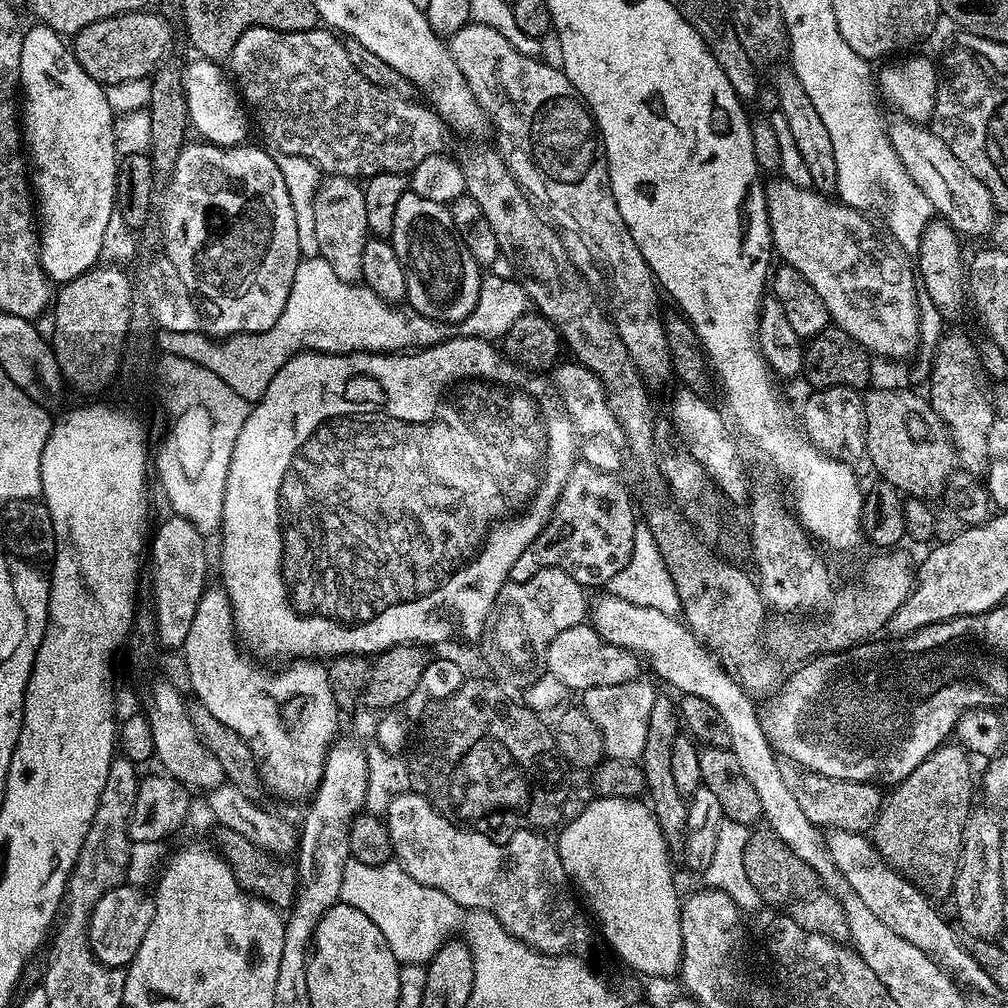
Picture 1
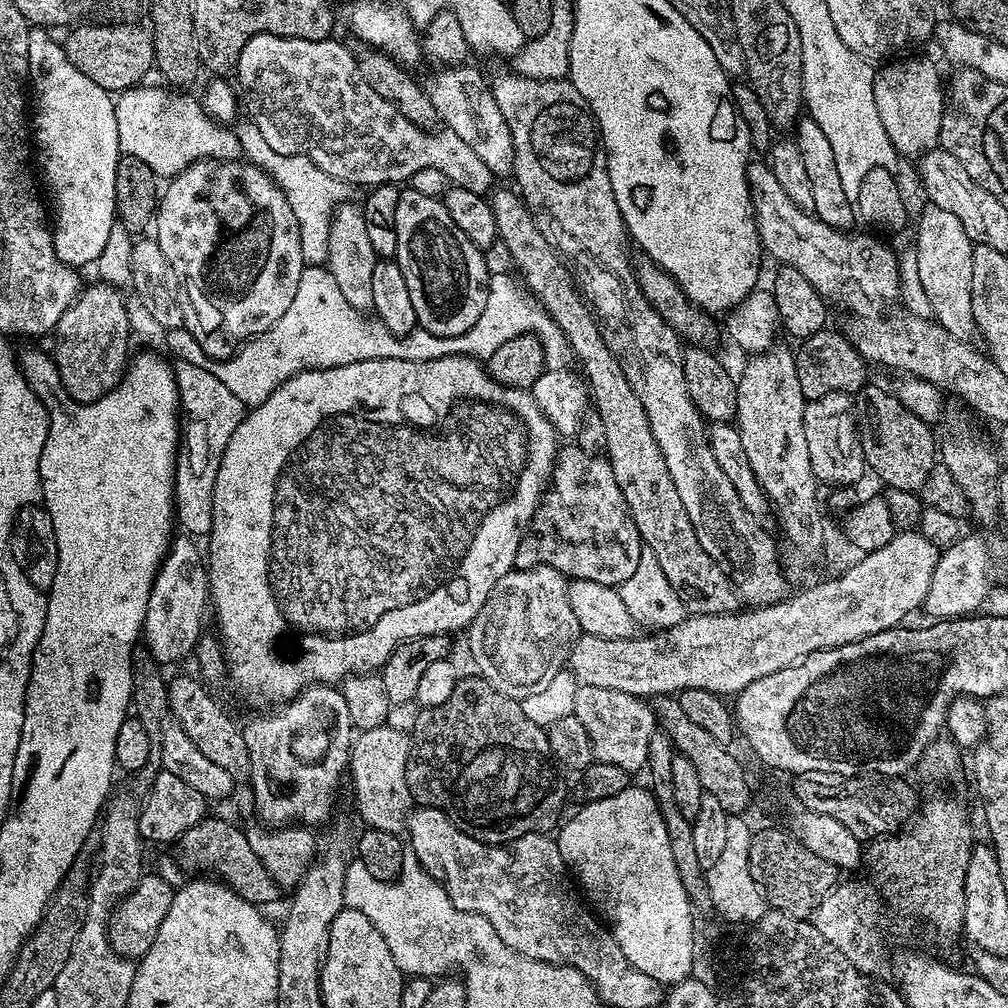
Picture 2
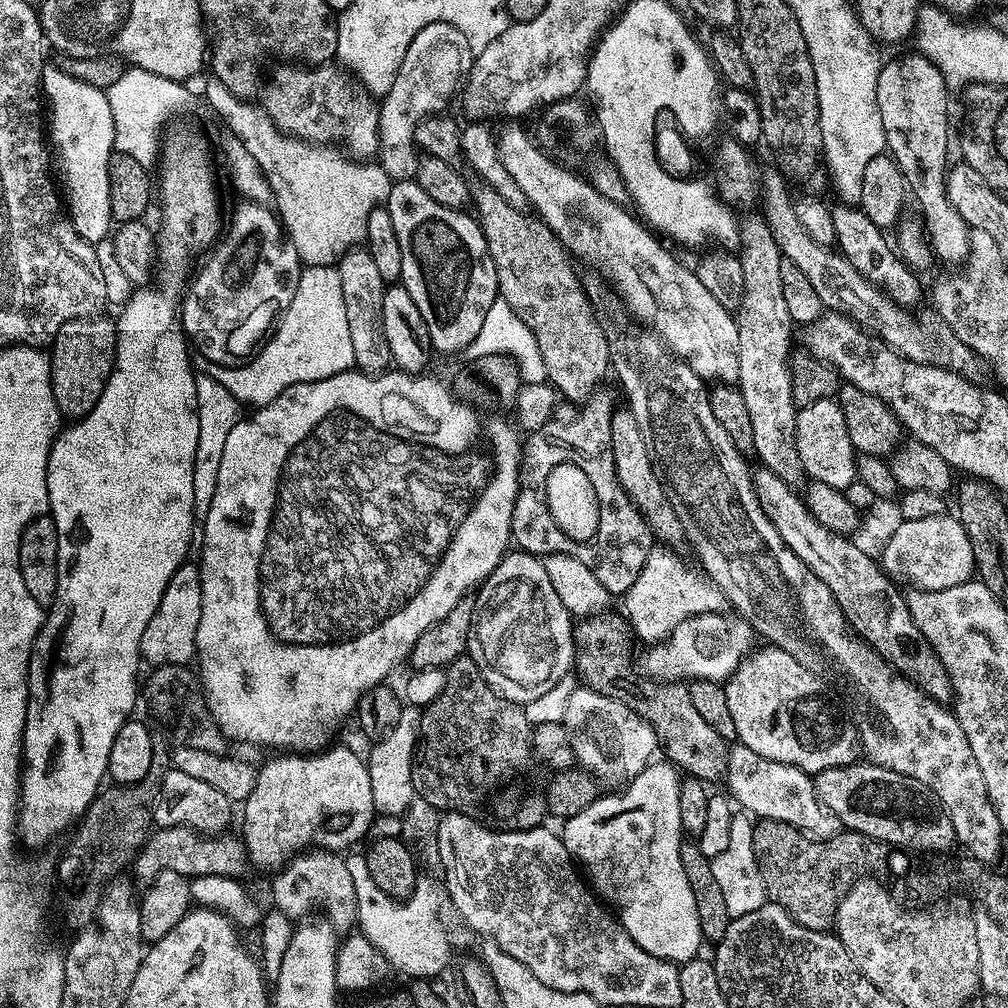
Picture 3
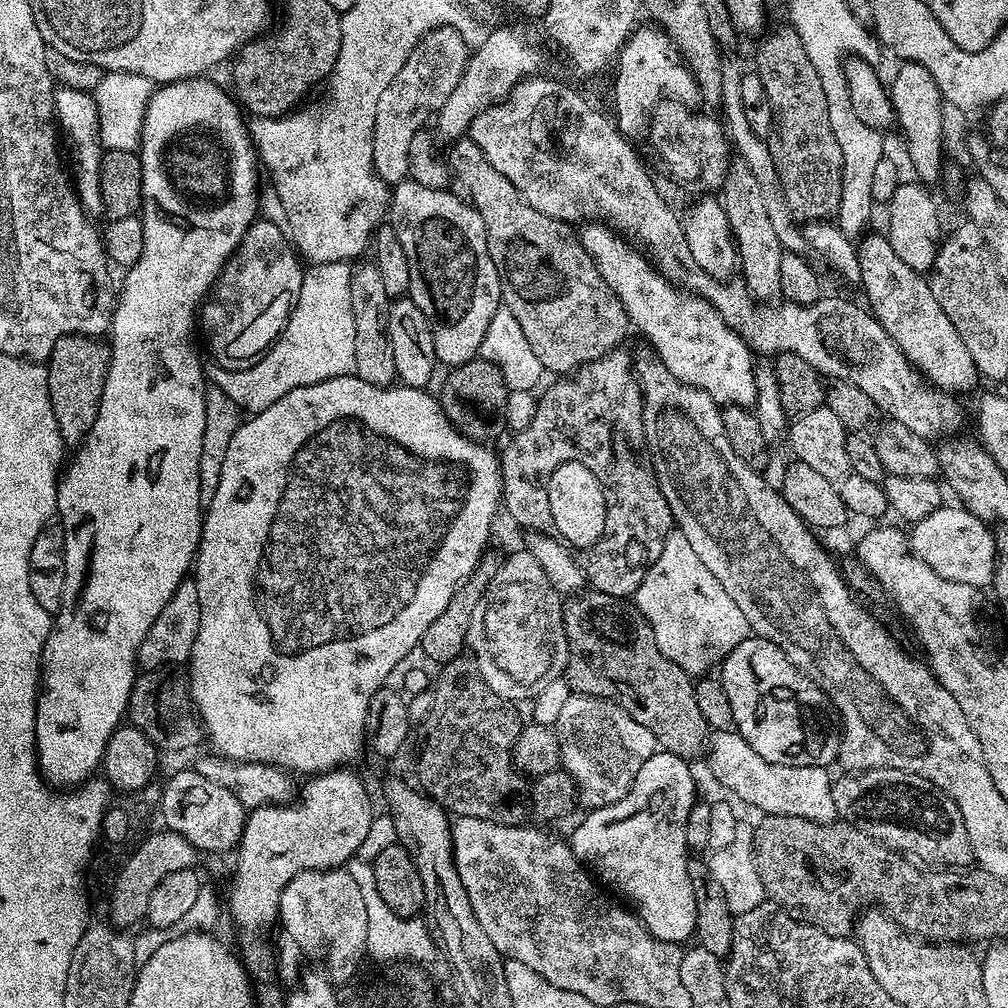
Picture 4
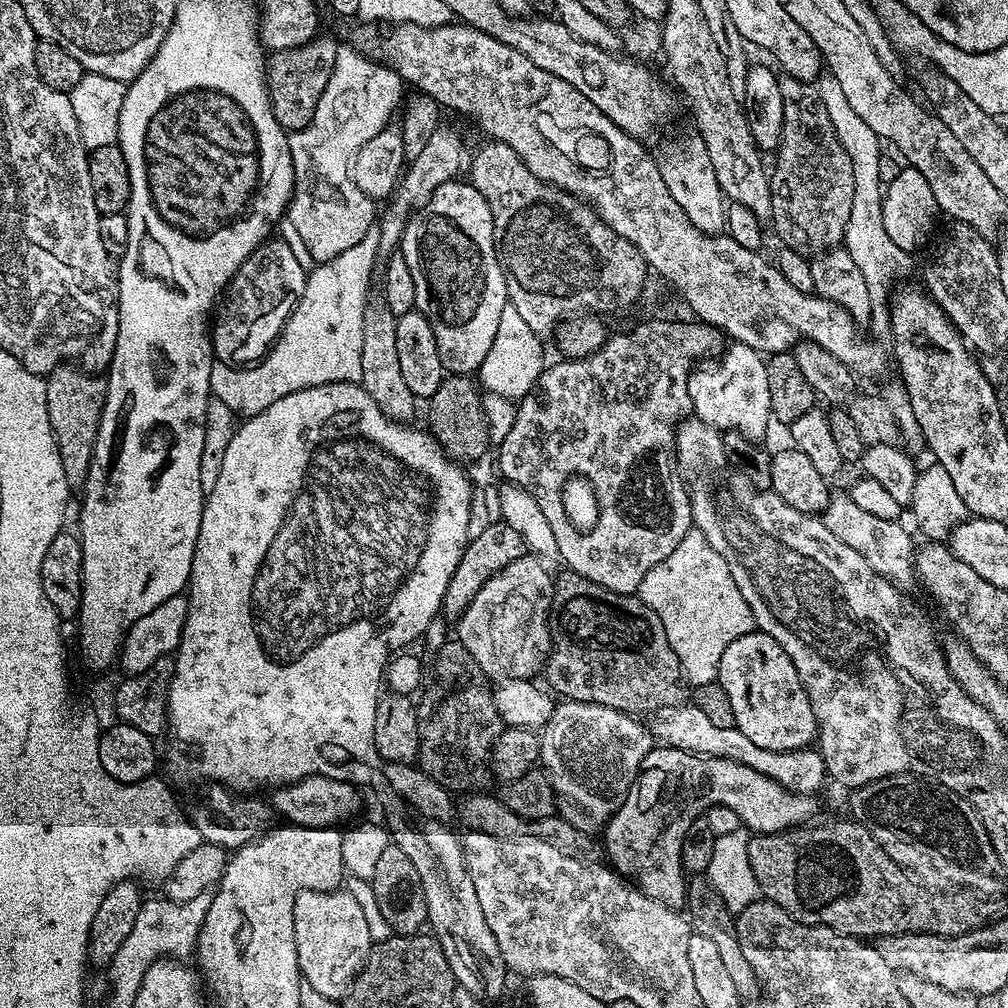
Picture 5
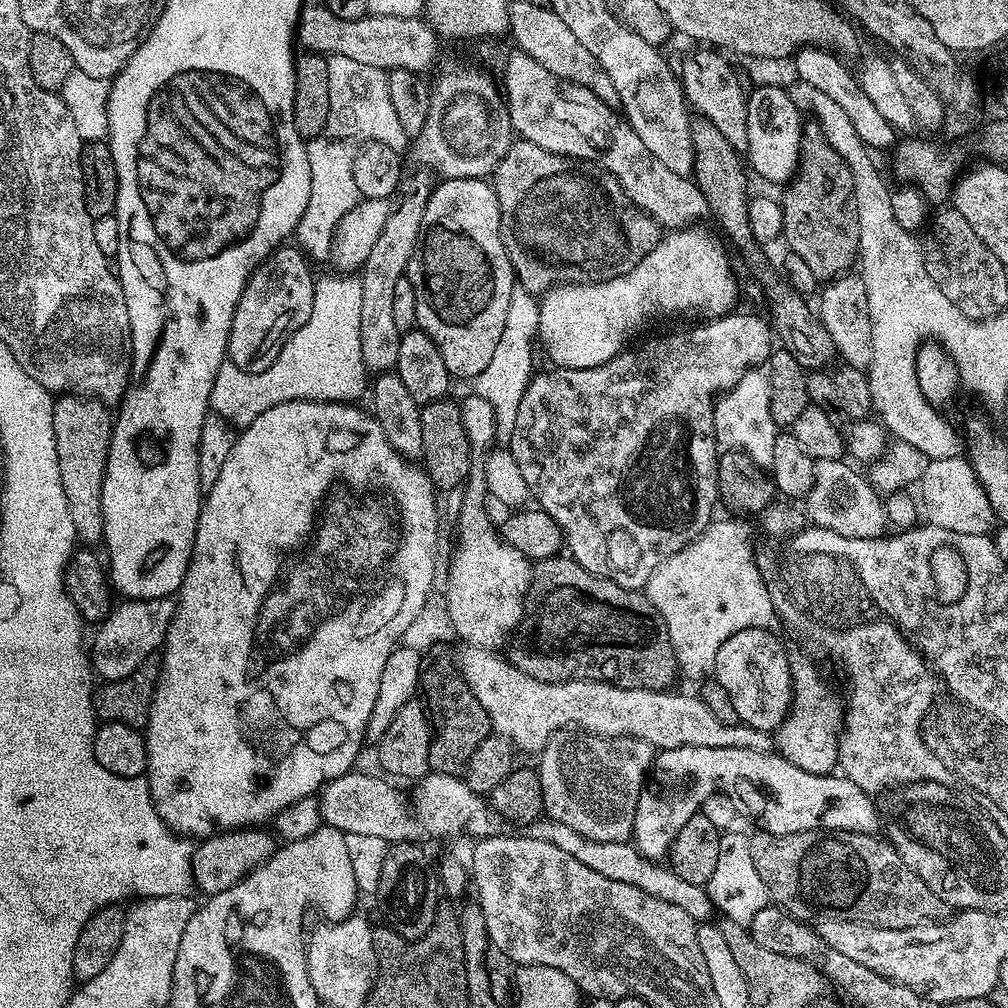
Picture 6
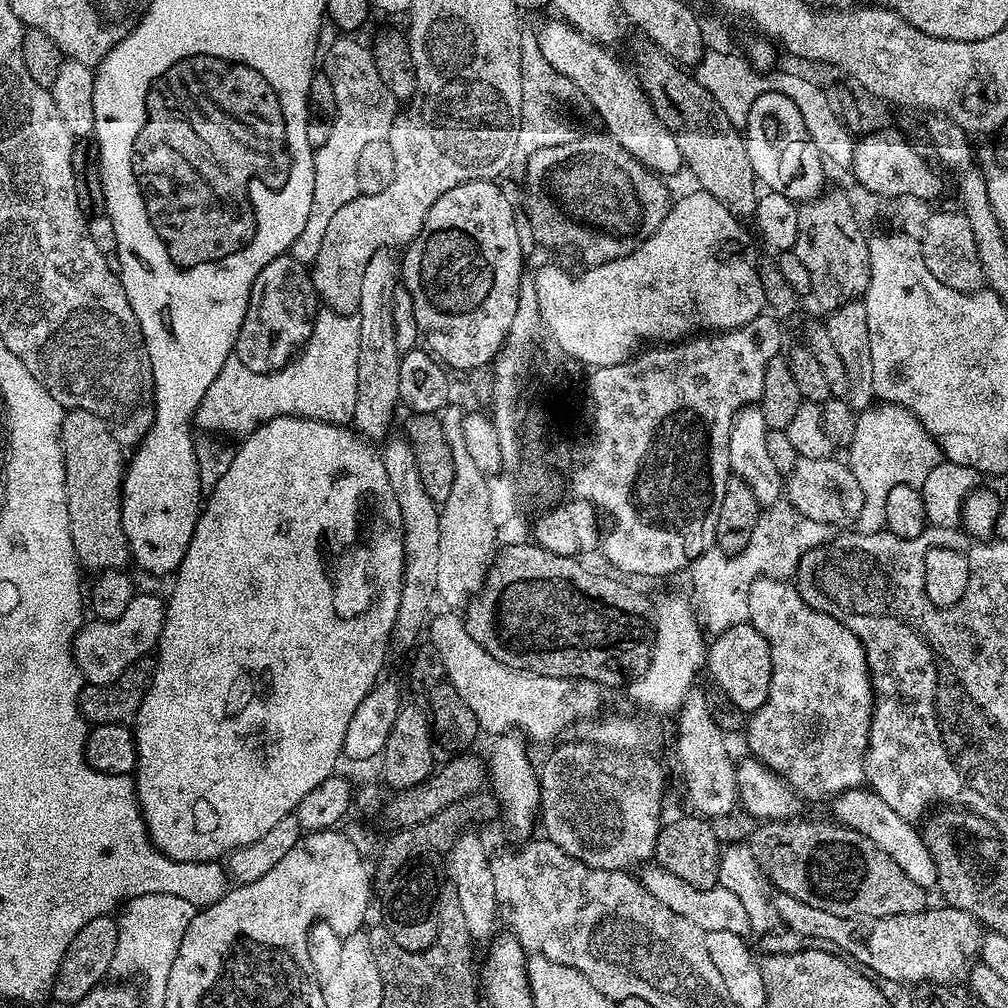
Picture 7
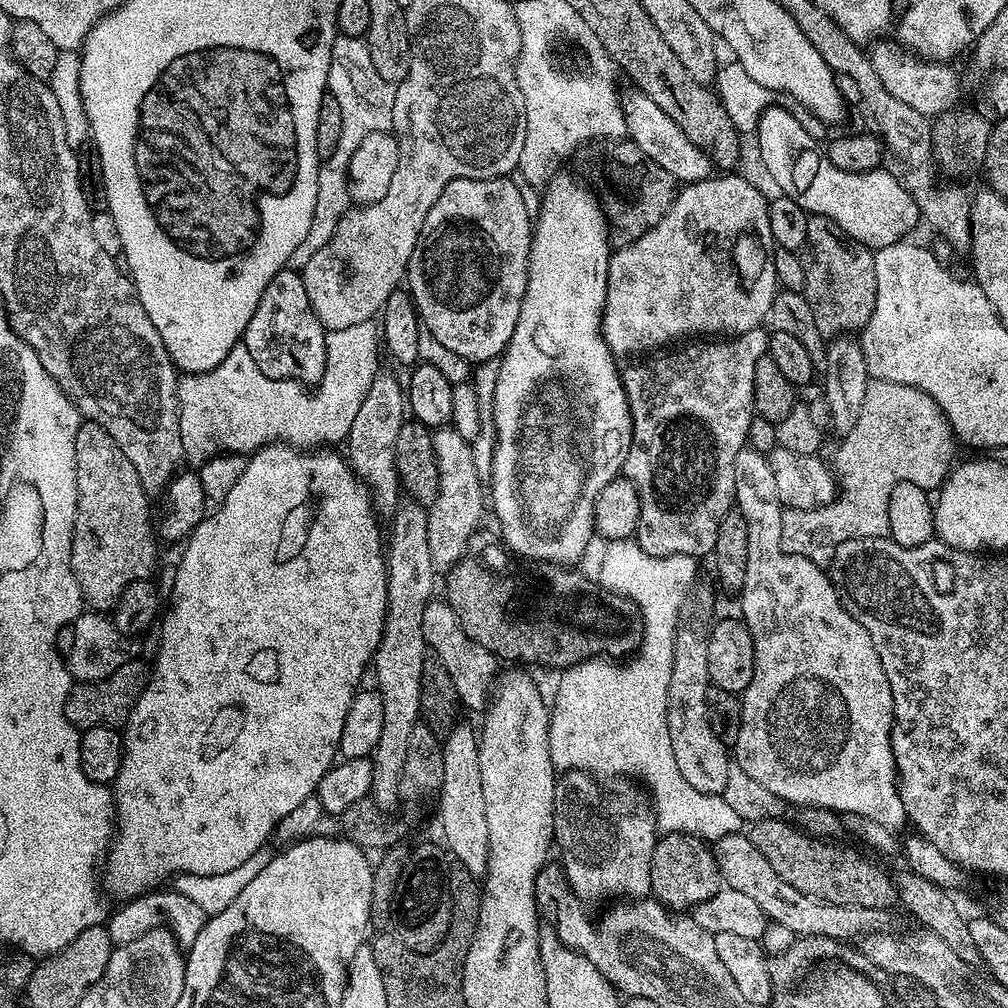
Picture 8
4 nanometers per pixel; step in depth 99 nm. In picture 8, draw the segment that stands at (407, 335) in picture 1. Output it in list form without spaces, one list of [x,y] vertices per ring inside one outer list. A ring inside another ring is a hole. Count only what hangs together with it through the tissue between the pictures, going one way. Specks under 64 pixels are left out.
[[[369,322],[328,332],[327,338],[326,370],[315,390],[309,390],[294,380],[266,378],[266,374],[254,366],[254,358],[250,358],[250,350],[246,350],[242,342],[235,344],[226,358],[209,372],[181,375],[176,397],[180,403],[180,437],[187,463],[199,466],[211,456],[251,454],[273,442],[291,444],[301,450],[316,450],[321,446],[336,446],[339,440],[340,443],[347,441],[350,426],[354,426],[354,418],[362,406],[362,398],[366,398],[366,390],[370,390],[381,367],[382,336],[377,325]]]

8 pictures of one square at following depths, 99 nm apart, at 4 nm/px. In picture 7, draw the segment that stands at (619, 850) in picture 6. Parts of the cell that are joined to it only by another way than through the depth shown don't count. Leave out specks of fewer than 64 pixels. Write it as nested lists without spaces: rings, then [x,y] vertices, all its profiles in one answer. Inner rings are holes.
[[[655,862],[643,865],[639,869],[638,879],[647,892],[654,894],[654,898],[662,902],[662,906],[670,906],[670,910],[674,910],[674,914],[682,914],[682,918],[690,918],[690,922],[694,922],[694,926],[698,926],[705,933],[726,930],[729,934],[747,937],[752,932],[745,907],[739,901],[738,894],[731,893],[730,890],[719,886],[714,888],[690,886],[690,882],[677,878],[676,875],[670,874],[670,870]]]

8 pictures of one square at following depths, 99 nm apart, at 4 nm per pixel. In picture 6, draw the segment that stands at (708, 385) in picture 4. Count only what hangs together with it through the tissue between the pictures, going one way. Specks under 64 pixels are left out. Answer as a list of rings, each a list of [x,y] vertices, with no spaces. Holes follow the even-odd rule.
[[[749,370],[740,377],[734,387],[729,388],[715,401],[713,430],[721,449],[744,452],[761,466],[774,462],[774,438],[778,425],[770,414],[770,386],[767,375],[760,370]]]

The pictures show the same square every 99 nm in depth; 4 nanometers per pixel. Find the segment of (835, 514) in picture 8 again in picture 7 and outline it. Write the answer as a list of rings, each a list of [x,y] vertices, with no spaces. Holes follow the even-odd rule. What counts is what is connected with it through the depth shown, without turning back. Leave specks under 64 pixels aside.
[[[880,402],[863,409],[855,424],[854,438],[848,447],[846,462],[862,487],[863,504],[856,526],[862,534],[885,529],[886,497],[896,485],[921,487],[929,471],[942,461],[936,440],[919,418],[900,404]],[[779,500],[761,509],[750,540],[739,553],[744,556],[744,564],[748,564],[748,576],[753,575],[757,579],[789,579],[802,556],[820,545],[828,544],[835,536],[833,525],[807,518],[787,500]]]

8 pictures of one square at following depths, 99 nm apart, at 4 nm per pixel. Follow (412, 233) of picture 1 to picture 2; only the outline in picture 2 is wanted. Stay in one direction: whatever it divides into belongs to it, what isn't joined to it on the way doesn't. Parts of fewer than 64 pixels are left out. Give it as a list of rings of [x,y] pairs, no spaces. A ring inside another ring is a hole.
[[[411,186],[400,193],[394,222],[398,234],[394,259],[410,289],[417,325],[439,336],[465,334],[475,326],[486,304],[490,273],[485,253],[454,226],[454,218],[446,214],[443,199],[424,196]]]

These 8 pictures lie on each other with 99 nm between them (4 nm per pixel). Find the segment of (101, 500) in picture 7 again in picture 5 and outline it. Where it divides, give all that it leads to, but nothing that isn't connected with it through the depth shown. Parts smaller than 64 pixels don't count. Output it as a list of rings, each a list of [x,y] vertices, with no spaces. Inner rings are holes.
[[[68,362],[61,364],[46,377],[46,410],[50,414],[50,426],[58,442],[62,470],[66,470],[69,485],[83,485],[88,477],[106,393],[108,386],[103,375],[86,372]]]

